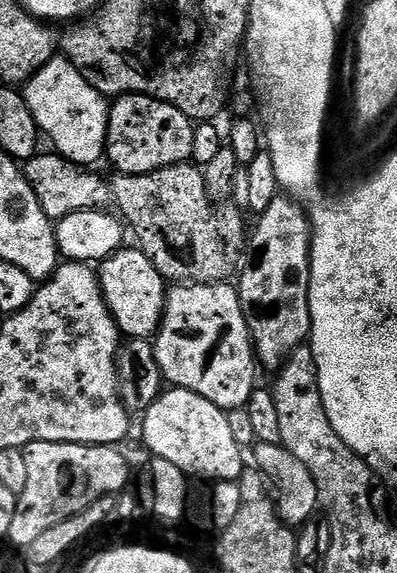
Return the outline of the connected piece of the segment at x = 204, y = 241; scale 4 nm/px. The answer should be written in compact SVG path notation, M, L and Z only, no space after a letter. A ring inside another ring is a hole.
M195 164L171 165L168 169L159 169L153 173L116 175L116 178L111 178L110 184L112 201L120 208L119 216L126 222L127 228L131 232L132 229L136 232L135 244L148 256L150 263L154 263L154 267L158 267L165 282L215 285L227 282L231 278L228 276L232 272L232 276L237 272L246 253L244 221L232 203L214 207L208 196L203 172Z

